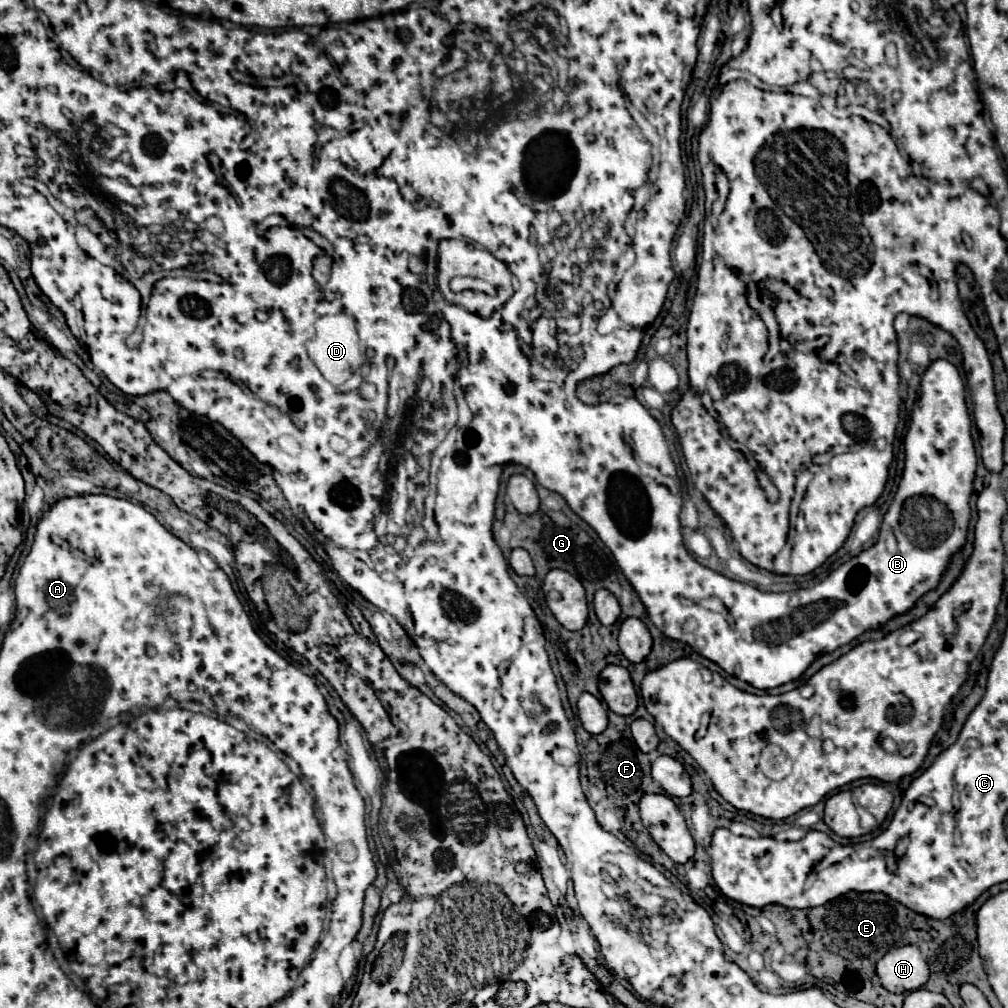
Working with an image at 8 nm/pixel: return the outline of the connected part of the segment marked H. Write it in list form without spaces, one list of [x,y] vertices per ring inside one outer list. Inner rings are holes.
[[[914,945],[888,951],[876,963],[880,985],[890,993],[916,991],[928,981],[928,963]]]

